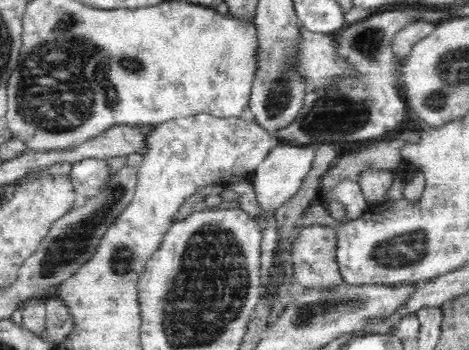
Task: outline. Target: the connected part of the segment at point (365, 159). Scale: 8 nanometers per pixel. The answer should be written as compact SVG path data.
M414 128L396 135L394 139L371 141L367 147L339 156L333 167L326 172L320 181L320 193L326 193L343 179L358 182L360 173L370 169L393 171L404 161L401 155L406 143L416 142L421 138L419 129Z

